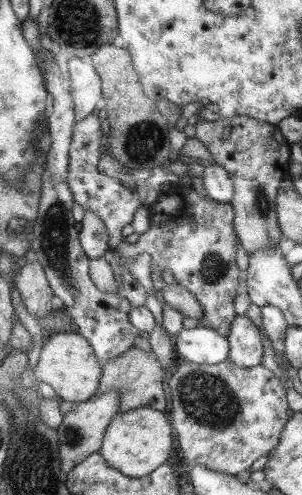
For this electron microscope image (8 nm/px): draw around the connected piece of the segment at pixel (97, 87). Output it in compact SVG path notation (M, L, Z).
M74 55L69 59L69 88L76 106L76 122L80 122L93 113L102 99L102 80L94 66Z

